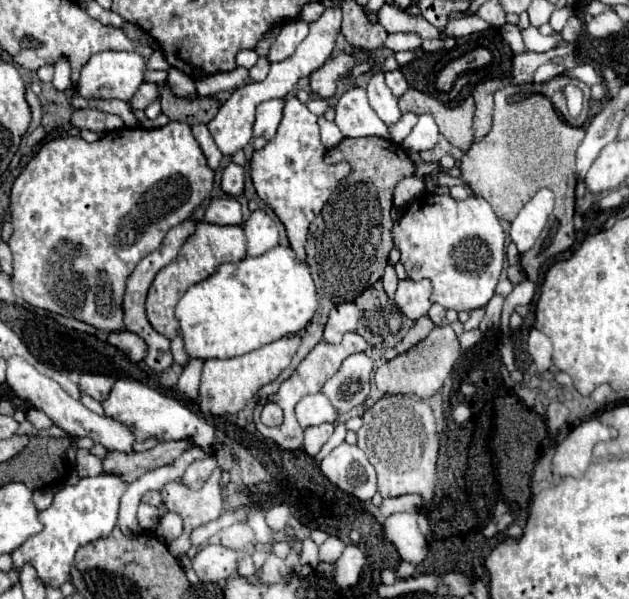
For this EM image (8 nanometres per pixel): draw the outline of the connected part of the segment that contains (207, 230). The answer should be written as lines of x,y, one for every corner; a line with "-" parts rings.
204,221
198,223
196,231
184,241
178,257
170,265
160,269
150,285
148,299
146,299
146,315
148,315
150,325
160,335
174,339
180,331
178,319
174,317
176,299
182,297
188,291
188,287
210,277
220,263
240,261
240,259
244,259
244,255
246,255
246,237
244,237
242,227
238,227
238,225
212,225
212,223
204,223

